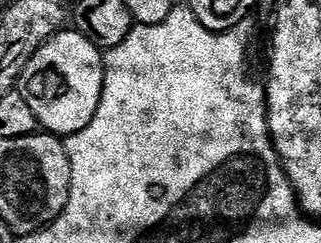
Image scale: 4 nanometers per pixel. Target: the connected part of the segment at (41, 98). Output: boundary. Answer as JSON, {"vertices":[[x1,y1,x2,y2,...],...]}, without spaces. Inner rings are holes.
{"vertices":[[63,31,57,33,51,41,45,41,36,51,36,55,32,55,28,67,22,72,20,92,30,110,34,112,34,118,38,120,39,126,45,132,69,135,80,132,84,127,88,127,88,123,92,123,100,107,105,78,103,50,97,49,77,31]]}

